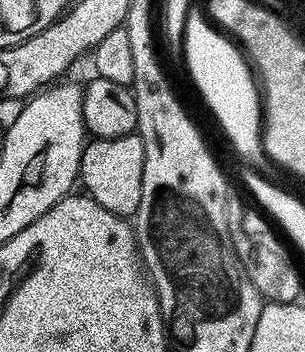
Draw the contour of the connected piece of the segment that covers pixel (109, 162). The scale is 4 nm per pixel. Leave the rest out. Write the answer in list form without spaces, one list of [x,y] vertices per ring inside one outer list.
[[[139,133],[117,138],[92,138],[82,152],[79,185],[88,197],[102,204],[102,208],[121,216],[135,215],[142,200],[142,168],[145,160],[146,148]]]

